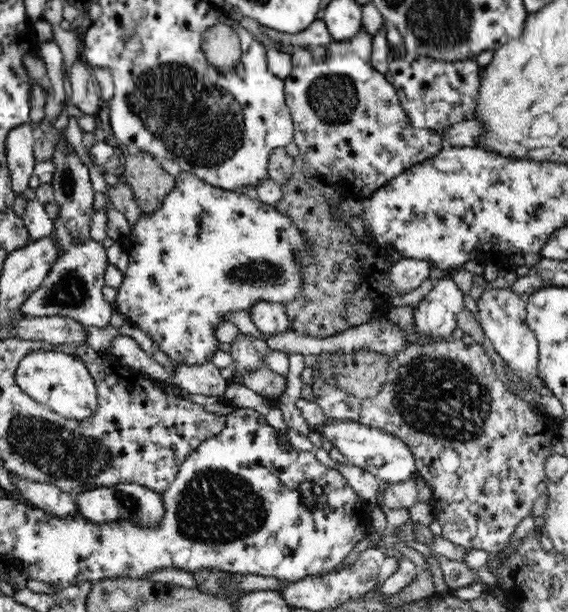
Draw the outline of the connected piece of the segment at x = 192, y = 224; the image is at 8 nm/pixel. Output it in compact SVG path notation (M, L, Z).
M180 172L176 176L175 190L167 196L163 205L161 210L152 214L151 218L142 214L139 222L131 226L131 232L120 238L119 243L129 252L130 261L128 269L124 272L122 283L119 285L116 301L113 304L116 307L115 310L142 329L153 340L153 345L159 345L174 362L201 364L218 349L219 342L214 336L214 325L226 320L225 315L227 313L237 310L247 311L247 308L255 300L261 300L261 298L283 303L283 300L295 296L299 279L297 279L295 267L291 263L291 250L299 244L299 233L297 233L295 225L291 225L291 219L277 212L273 205L263 203L251 194L210 185L189 173Z

